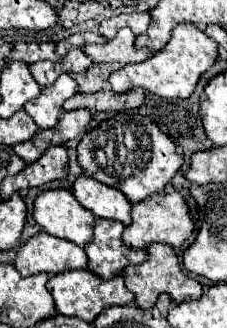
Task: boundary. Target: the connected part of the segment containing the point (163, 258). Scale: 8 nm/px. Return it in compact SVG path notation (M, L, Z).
M150 243L148 245L148 255L150 259L146 263L140 263L140 265L128 265L122 275L124 275L124 281L126 281L126 287L136 295L136 305L140 309L150 309L154 307L158 295L162 293L170 293L172 299L176 303L182 303L182 301L192 301L192 299L198 299L202 295L202 285L198 279L192 279L188 273L182 271L180 267L180 259L178 255L174 253L174 249L170 245L164 245L164 243Z

